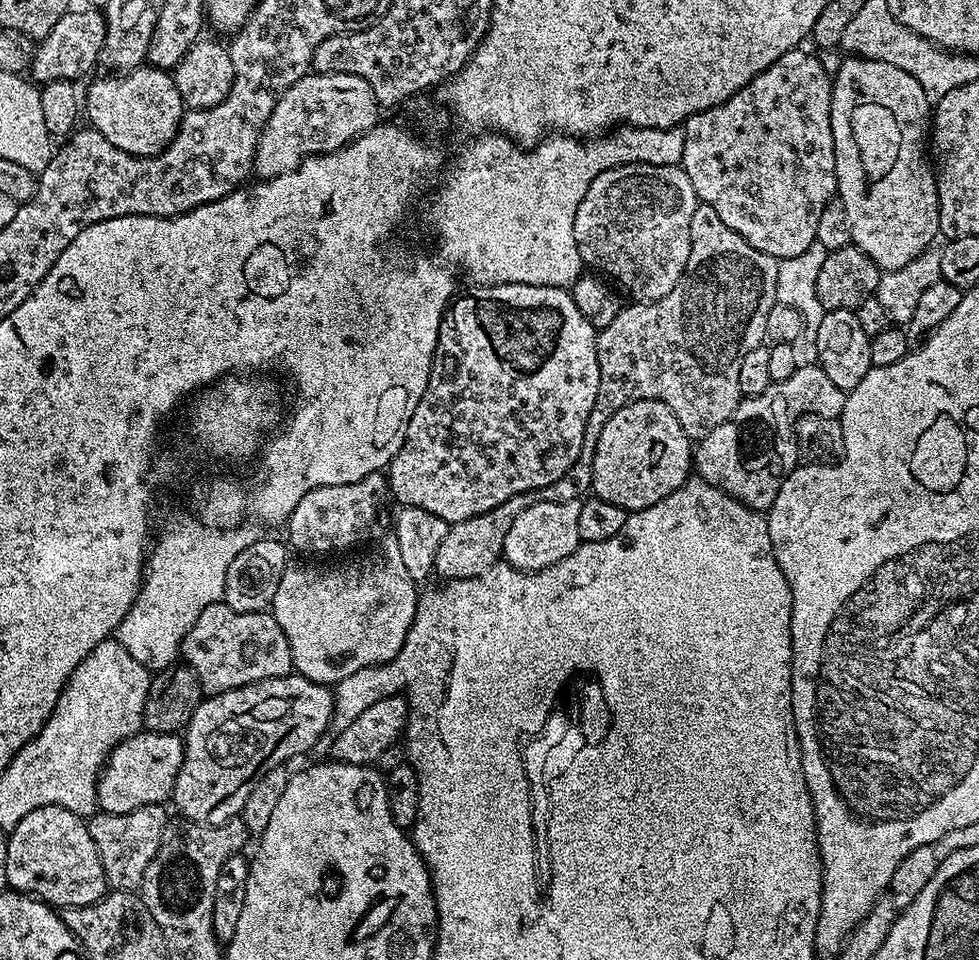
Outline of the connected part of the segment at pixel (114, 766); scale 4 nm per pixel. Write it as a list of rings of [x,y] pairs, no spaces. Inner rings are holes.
[[[141,730],[129,740],[123,740],[108,753],[97,779],[96,802],[99,811],[126,814],[142,806],[164,804],[171,797],[183,761],[184,741],[179,735]]]

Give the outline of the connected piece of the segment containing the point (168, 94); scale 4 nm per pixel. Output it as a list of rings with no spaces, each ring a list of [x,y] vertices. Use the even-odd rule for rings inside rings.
[[[141,66],[135,68],[132,72],[125,72],[120,75],[110,74],[106,76],[106,80],[96,81],[90,88],[88,92],[88,100],[86,96],[86,116],[89,116],[91,127],[95,128],[96,131],[102,133],[107,140],[111,142],[114,146],[118,146],[118,150],[123,152],[128,152],[131,156],[156,156],[160,152],[164,151],[165,148],[171,144],[172,140],[177,136],[177,132],[180,129],[180,123],[184,118],[184,113],[186,111],[183,99],[179,96],[178,86],[175,85],[173,77],[169,75],[167,71],[161,70],[159,68],[153,68],[151,66]]]

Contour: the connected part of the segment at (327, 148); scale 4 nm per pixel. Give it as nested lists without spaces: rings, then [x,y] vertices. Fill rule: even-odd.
[[[333,72],[304,76],[298,82],[294,82],[294,86],[286,89],[277,100],[262,130],[260,141],[256,144],[256,155],[250,161],[251,167],[254,172],[257,172],[260,180],[273,180],[276,176],[295,172],[305,160],[330,152],[338,152],[352,143],[357,136],[377,127],[381,119],[380,115],[382,115],[382,109],[374,98],[374,90],[370,90],[370,86],[362,78],[354,74],[334,74]]]

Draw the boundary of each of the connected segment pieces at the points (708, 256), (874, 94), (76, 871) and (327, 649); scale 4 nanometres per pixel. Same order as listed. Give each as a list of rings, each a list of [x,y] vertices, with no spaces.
[[[697,203],[694,218],[690,218],[690,258],[674,288],[660,299],[632,302],[629,303],[630,306],[621,307],[609,326],[599,329],[597,333],[598,394],[595,395],[590,418],[586,418],[586,430],[578,458],[568,472],[550,486],[536,488],[532,492],[519,492],[518,495],[506,498],[498,506],[474,518],[466,518],[451,525],[446,538],[442,538],[442,546],[438,546],[435,575],[445,576],[445,581],[448,582],[473,580],[503,557],[503,540],[506,538],[507,530],[522,510],[529,509],[538,502],[570,502],[581,499],[592,486],[593,462],[598,438],[606,422],[622,406],[634,400],[662,401],[664,405],[670,406],[685,434],[696,442],[703,440],[706,434],[710,434],[710,430],[726,422],[726,418],[734,414],[742,399],[738,386],[738,370],[742,366],[742,358],[746,358],[750,350],[759,348],[765,343],[766,314],[770,314],[772,307],[777,304],[778,268],[778,261],[773,256],[762,254],[762,250],[754,250],[754,246],[750,246],[746,238],[730,230],[730,226],[726,226],[726,222],[718,218],[718,213],[710,205]]]
[[[848,58],[848,61],[840,68],[838,90],[832,93],[832,133],[836,159],[836,190],[842,206],[846,206],[846,218],[850,224],[852,244],[866,253],[884,272],[898,270],[906,266],[906,262],[918,258],[918,254],[929,251],[933,247],[932,239],[941,235],[940,203],[936,193],[936,173],[930,163],[929,149],[926,147],[926,141],[930,136],[930,101],[926,98],[923,86],[910,74],[906,74],[906,70],[898,70],[898,66],[890,66],[881,60]]]
[[[46,806],[26,814],[7,833],[6,878],[9,889],[35,896],[56,910],[85,908],[109,891],[98,846],[87,823],[69,808]]]
[[[385,534],[380,543],[384,548],[380,548],[376,556],[354,562],[351,570],[330,570],[325,562],[289,562],[284,568],[270,611],[290,642],[293,669],[315,684],[334,686],[358,670],[371,668],[373,664],[387,664],[400,651],[413,624],[412,619],[418,610],[417,581],[412,580],[410,574],[406,574],[406,566],[402,566],[402,554],[395,535]]]

